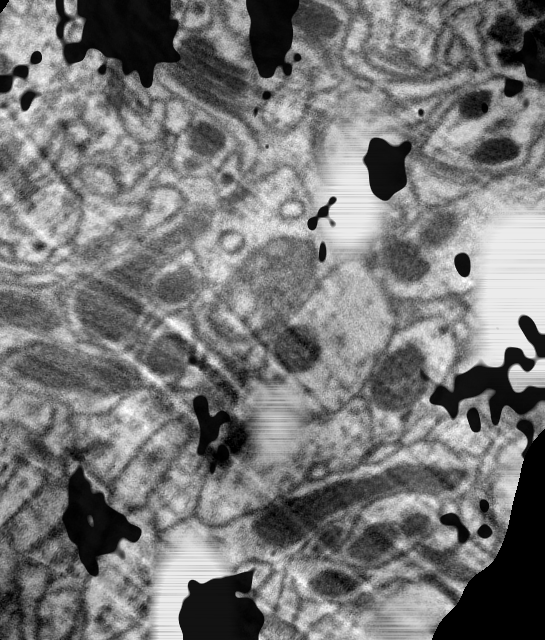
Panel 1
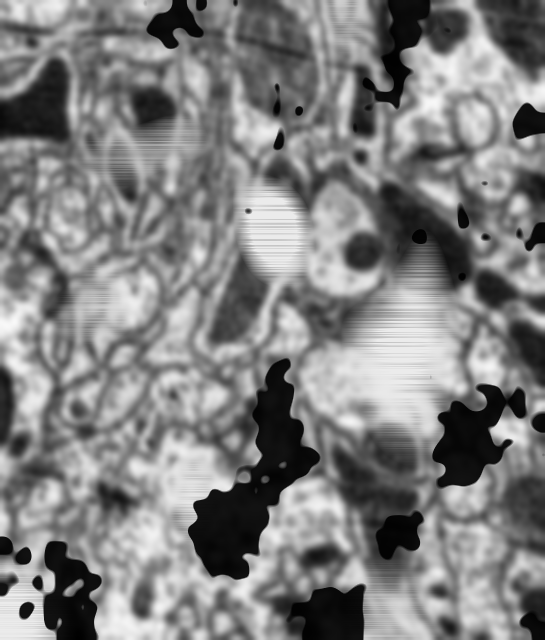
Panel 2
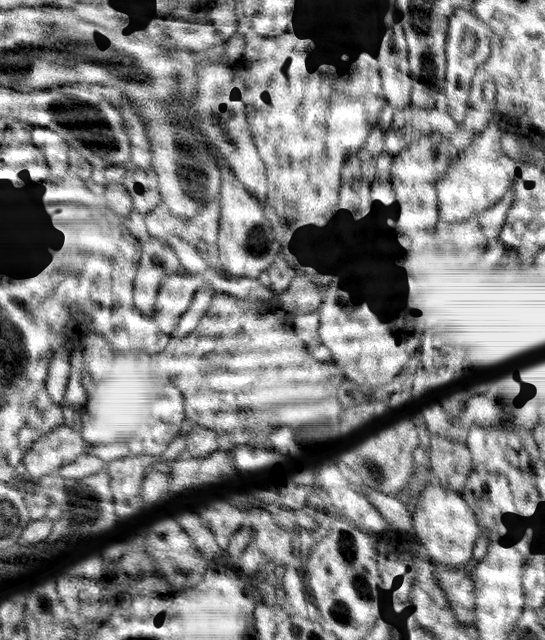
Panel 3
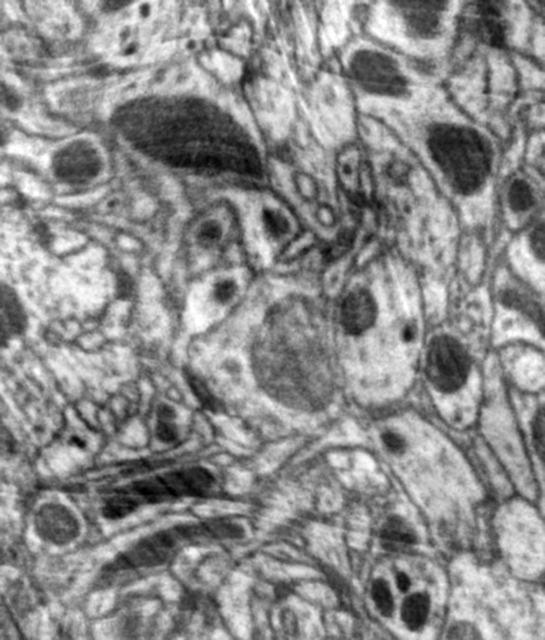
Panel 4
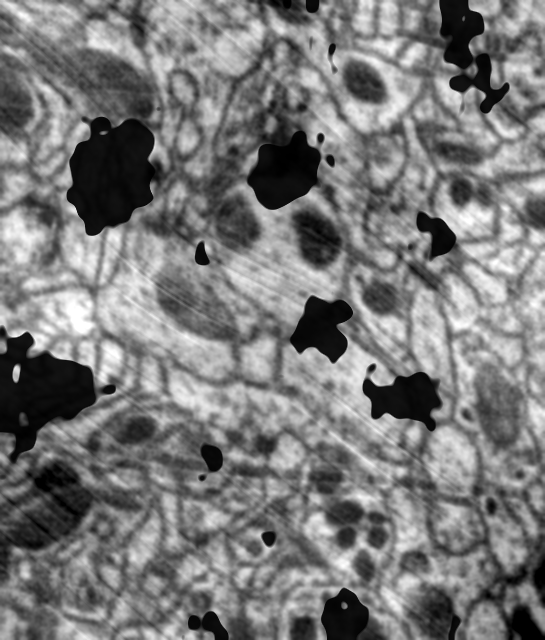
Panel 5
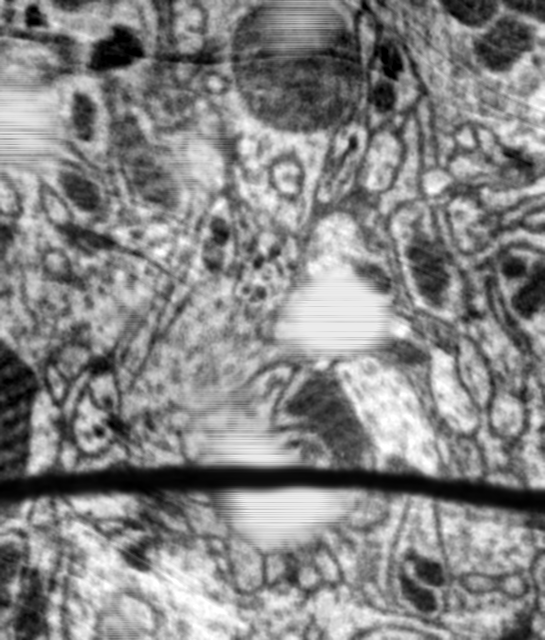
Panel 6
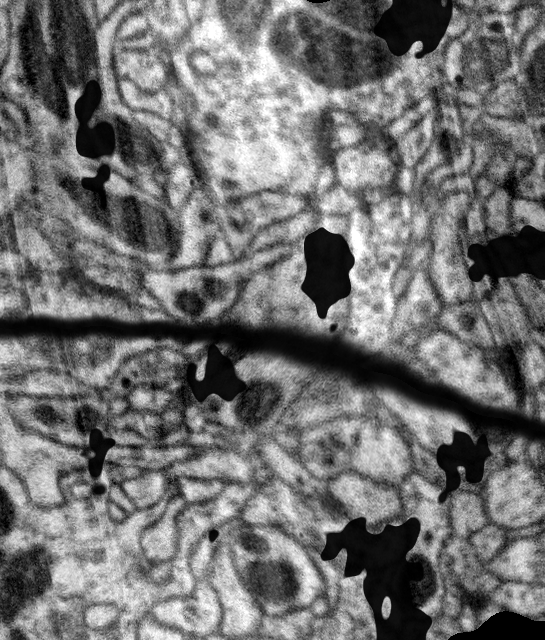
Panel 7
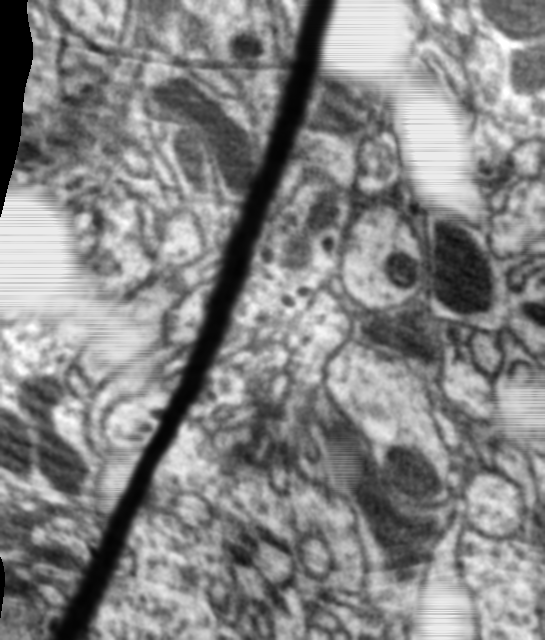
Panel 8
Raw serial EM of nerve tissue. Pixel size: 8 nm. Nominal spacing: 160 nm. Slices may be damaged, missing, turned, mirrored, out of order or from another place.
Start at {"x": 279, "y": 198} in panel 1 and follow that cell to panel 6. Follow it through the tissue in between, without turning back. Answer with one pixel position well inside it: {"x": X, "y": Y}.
{"x": 205, "y": 358}

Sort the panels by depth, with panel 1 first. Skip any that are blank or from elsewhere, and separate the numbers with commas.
1, 4, 5, 3, 7, 6, 8, 2

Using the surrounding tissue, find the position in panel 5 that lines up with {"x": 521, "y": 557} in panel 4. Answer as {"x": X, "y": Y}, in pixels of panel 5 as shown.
{"x": 458, "y": 488}

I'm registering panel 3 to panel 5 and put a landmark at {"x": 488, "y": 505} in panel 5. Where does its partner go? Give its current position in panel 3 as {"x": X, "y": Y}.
{"x": 484, "y": 598}

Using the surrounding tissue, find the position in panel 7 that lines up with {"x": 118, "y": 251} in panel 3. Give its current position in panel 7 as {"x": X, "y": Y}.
{"x": 230, "y": 165}

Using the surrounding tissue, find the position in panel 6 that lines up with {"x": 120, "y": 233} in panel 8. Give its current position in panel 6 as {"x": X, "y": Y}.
{"x": 32, "y": 208}

